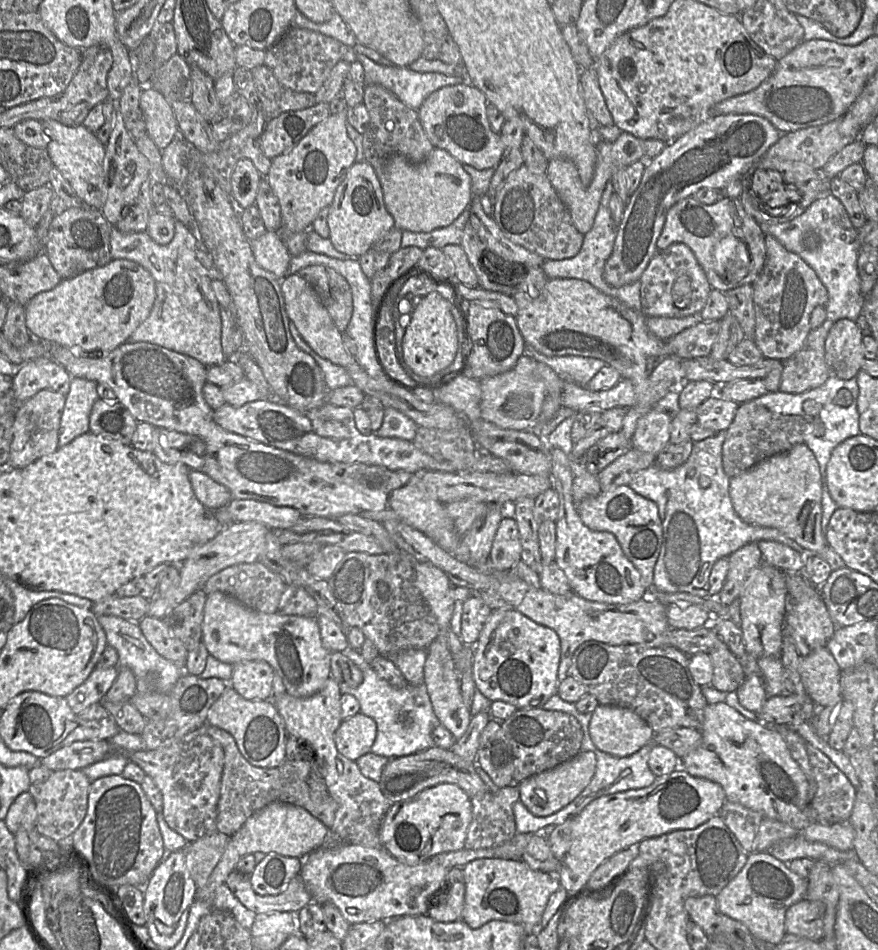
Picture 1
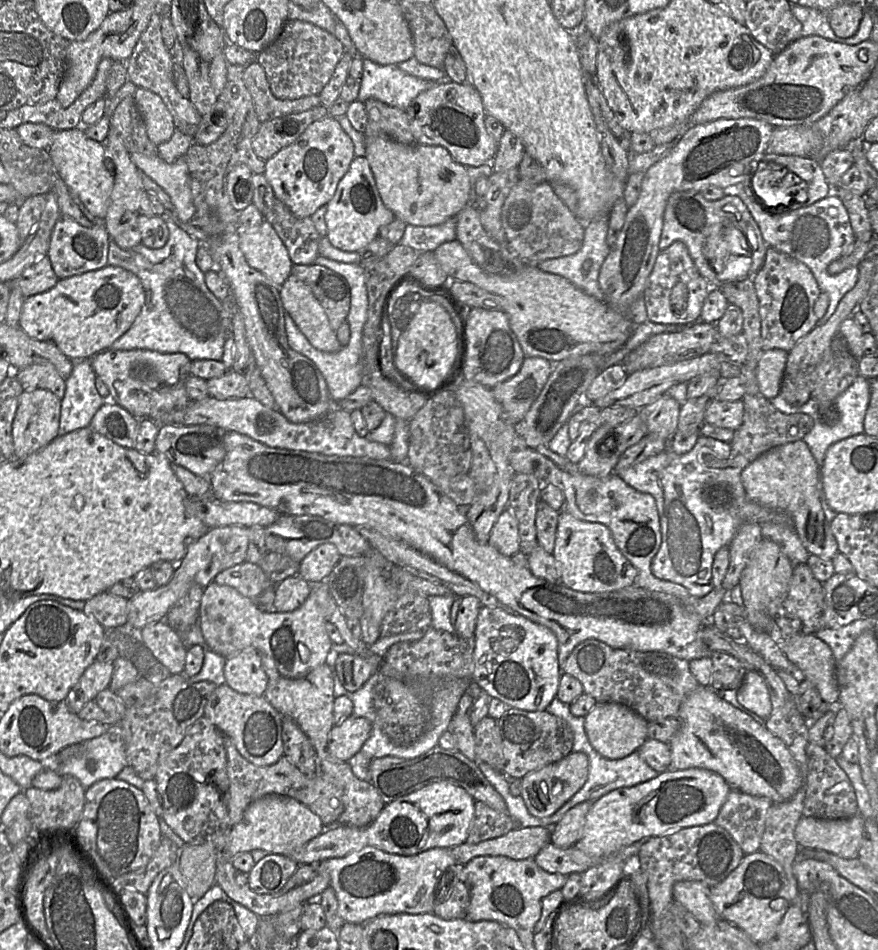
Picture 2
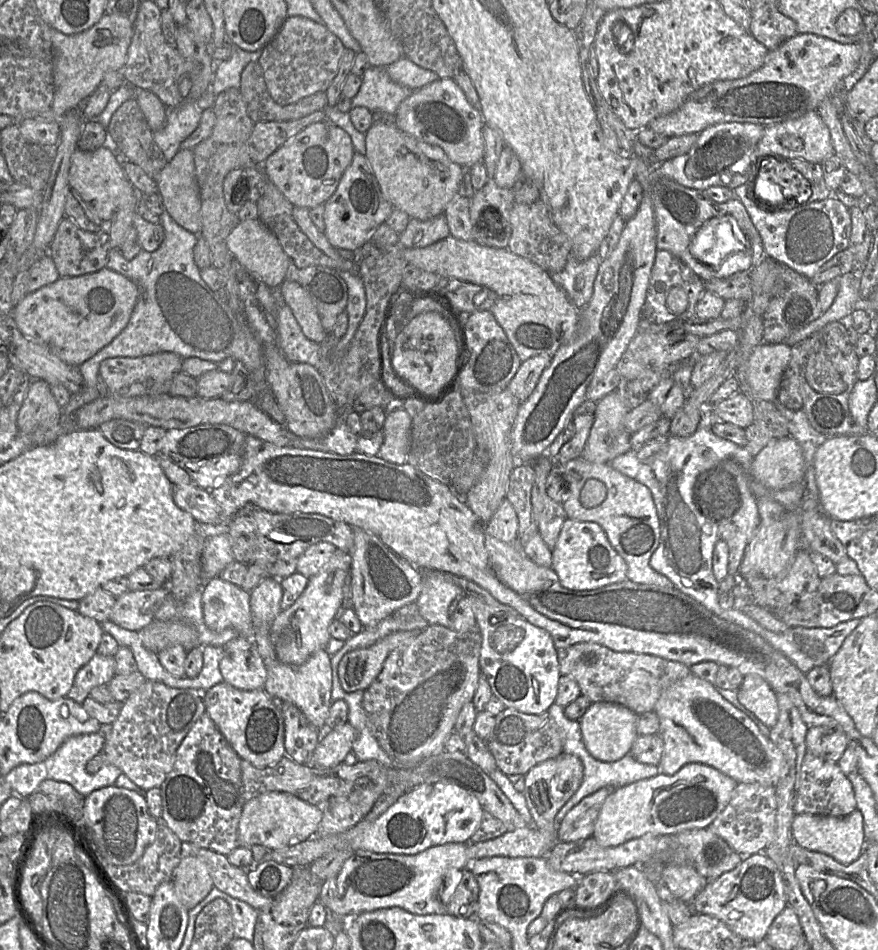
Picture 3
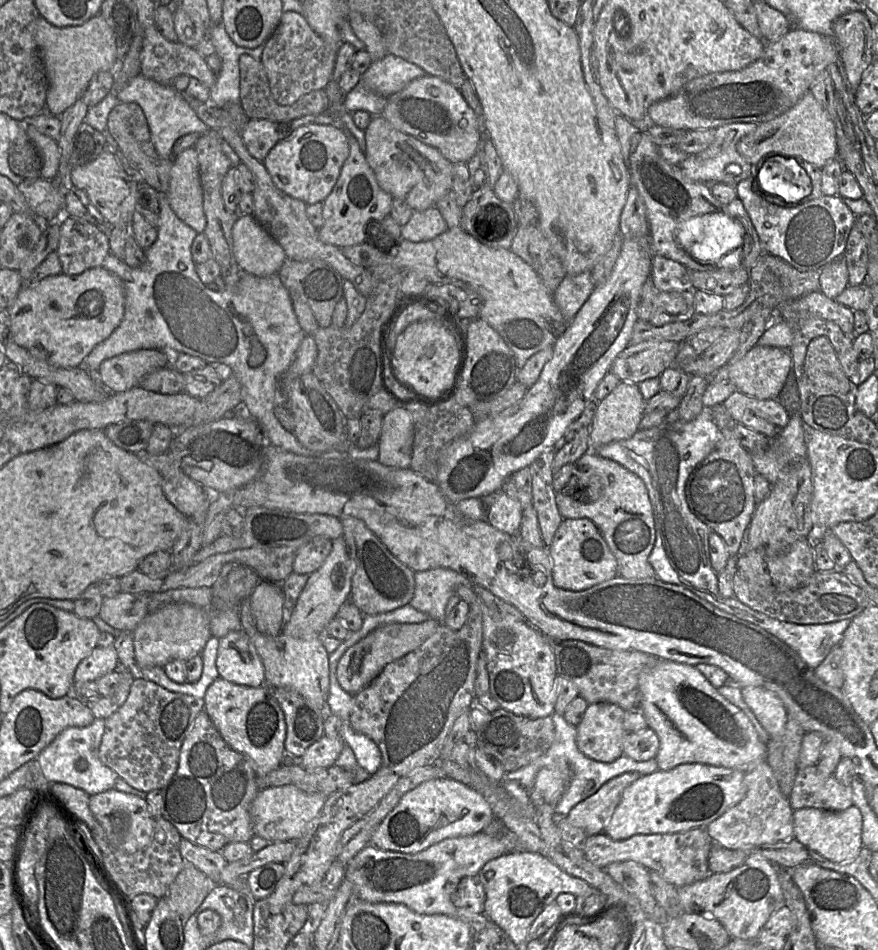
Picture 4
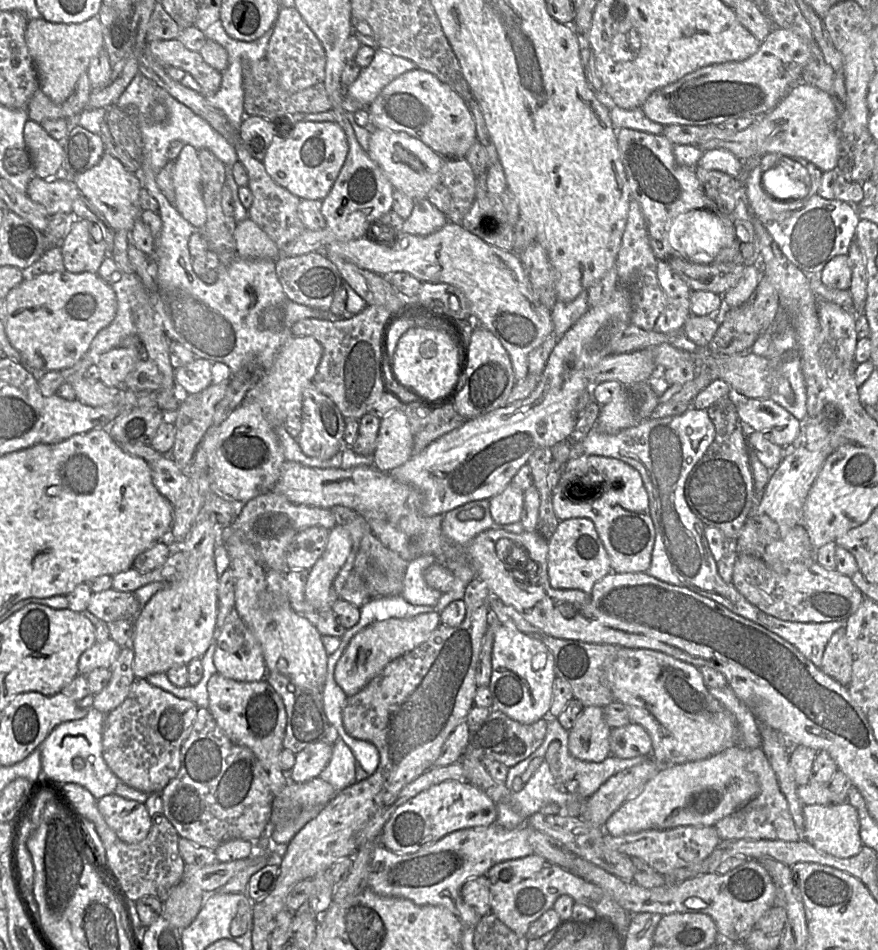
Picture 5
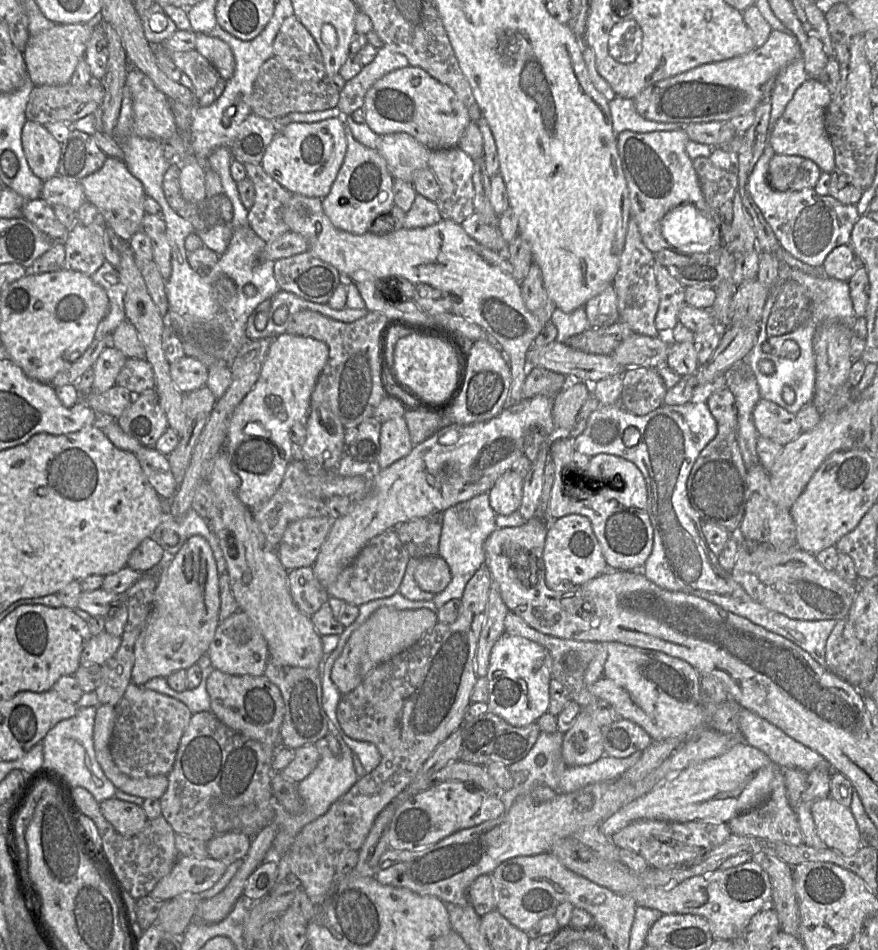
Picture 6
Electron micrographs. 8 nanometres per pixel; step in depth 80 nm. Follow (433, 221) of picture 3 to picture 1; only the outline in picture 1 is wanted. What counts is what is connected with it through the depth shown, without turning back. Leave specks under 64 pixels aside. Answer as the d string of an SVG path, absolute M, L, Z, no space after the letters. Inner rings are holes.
M470 205L449 226L431 232L402 231L401 247L415 246L422 250L428 247L442 249L449 244L460 245L465 225L469 222Z

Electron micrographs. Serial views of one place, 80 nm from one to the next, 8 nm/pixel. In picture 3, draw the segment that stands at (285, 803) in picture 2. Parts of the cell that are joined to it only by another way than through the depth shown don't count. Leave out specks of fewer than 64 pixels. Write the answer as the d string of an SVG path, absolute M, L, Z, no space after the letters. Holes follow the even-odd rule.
M271 791L245 802L238 825L239 846L259 844L269 850L278 850L313 837L323 817L323 810L297 796Z

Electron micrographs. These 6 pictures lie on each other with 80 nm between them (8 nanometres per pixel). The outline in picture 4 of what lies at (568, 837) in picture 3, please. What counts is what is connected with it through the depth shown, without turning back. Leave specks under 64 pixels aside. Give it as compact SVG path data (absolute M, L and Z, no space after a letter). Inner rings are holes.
M626 772L604 783L594 794L575 805L566 819L588 836L601 834L621 800L623 791L643 775Z

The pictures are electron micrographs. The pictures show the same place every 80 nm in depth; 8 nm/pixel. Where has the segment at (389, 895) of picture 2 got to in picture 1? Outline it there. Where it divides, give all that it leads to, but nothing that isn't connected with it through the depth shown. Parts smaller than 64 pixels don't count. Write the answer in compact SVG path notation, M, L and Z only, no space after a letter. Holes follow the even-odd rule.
M339 844L320 847L303 859L301 876L312 902L333 903L350 924L427 914L430 898L444 885L449 869L429 860L408 865L384 848Z

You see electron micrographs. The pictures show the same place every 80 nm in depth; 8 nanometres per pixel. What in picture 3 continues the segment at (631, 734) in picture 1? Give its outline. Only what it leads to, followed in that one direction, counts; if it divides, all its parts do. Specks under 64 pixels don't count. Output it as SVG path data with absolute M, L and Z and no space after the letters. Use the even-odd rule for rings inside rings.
M610 702L592 703L579 719L582 740L585 748L595 759L603 762L615 762L630 750L638 737L636 724L638 715L625 706Z

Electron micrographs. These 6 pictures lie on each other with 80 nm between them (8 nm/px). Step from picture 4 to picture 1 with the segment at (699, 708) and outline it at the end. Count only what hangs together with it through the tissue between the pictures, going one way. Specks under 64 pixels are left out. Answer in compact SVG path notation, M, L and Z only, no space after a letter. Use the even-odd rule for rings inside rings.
M725 702L707 704L702 713L700 727L701 744L686 757L680 759L680 768L689 774L719 784L725 791L726 800L738 803L770 818L789 824L800 833L812 824L810 808L811 787L798 763L792 758L785 740L767 724L750 720Z

